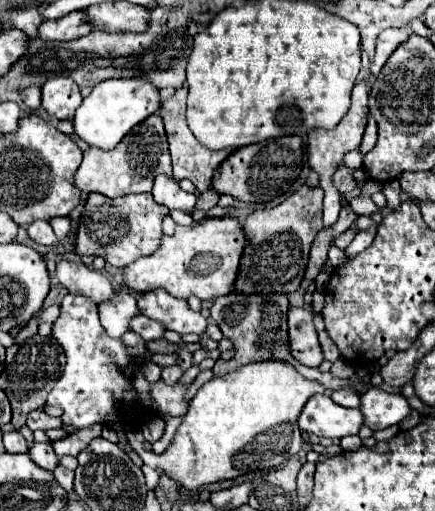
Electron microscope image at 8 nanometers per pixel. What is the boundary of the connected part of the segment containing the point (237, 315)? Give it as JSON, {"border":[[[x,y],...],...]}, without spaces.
{"border":[[[230,293],[228,297],[218,297],[210,313],[216,325],[222,329],[224,337],[228,337],[236,349],[236,357],[222,363],[224,369],[212,369],[214,377],[224,375],[228,371],[236,371],[242,365],[256,363],[256,361],[266,361],[266,359],[290,361],[292,359],[288,353],[288,325],[286,325],[288,295],[278,293],[268,299],[264,295],[244,297],[244,293]]]}

